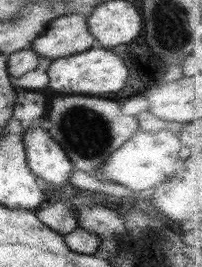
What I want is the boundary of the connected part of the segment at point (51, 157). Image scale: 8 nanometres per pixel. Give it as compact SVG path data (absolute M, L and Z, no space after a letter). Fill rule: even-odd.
M43 124L24 132L26 161L32 173L61 188L69 182L73 163L67 153L51 138Z

